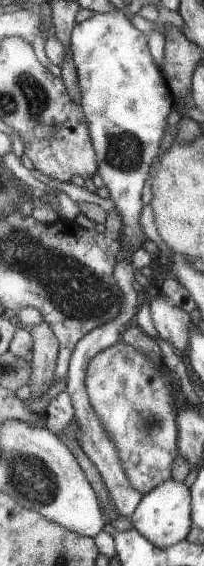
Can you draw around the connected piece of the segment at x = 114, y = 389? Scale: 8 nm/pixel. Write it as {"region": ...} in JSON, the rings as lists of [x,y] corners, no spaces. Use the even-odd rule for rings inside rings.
{"region":[[[121,339],[96,353],[87,364],[84,385],[90,406],[114,443],[129,485],[137,491],[148,492],[172,477],[170,465],[179,453],[177,407],[174,405],[172,392],[177,383],[177,377],[163,365],[163,361],[159,366],[154,364],[143,352],[137,351],[137,348],[127,345]]]}

